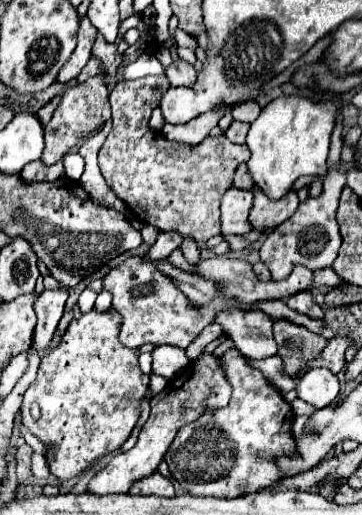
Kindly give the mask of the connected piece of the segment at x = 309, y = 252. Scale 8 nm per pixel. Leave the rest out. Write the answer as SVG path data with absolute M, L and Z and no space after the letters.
M338 164L336 168L328 170L324 190L318 198L306 198L304 202L300 202L298 210L292 214L292 218L288 218L288 222L282 222L280 226L268 232L268 238L260 248L260 260L266 264L274 280L286 280L296 264L315 266L317 269L321 265L323 267L332 265L342 246L342 234L336 222L336 208L344 186L346 186L346 168L344 164Z

